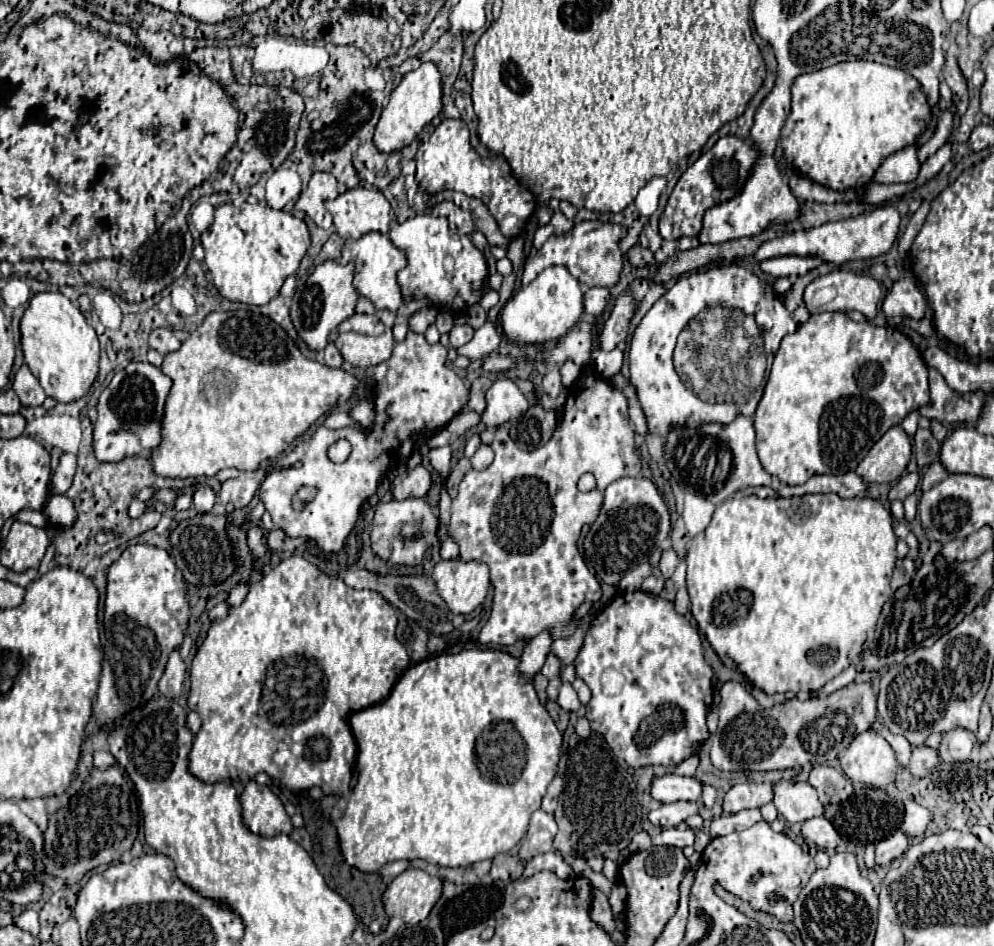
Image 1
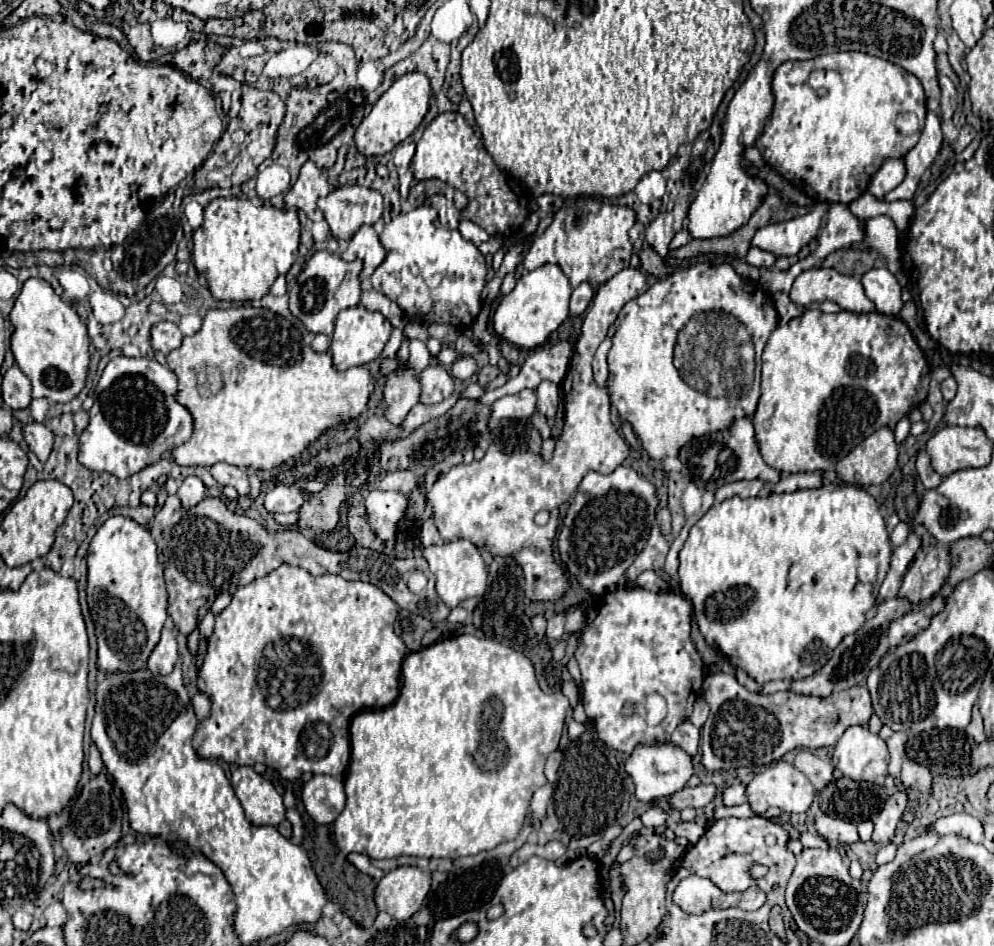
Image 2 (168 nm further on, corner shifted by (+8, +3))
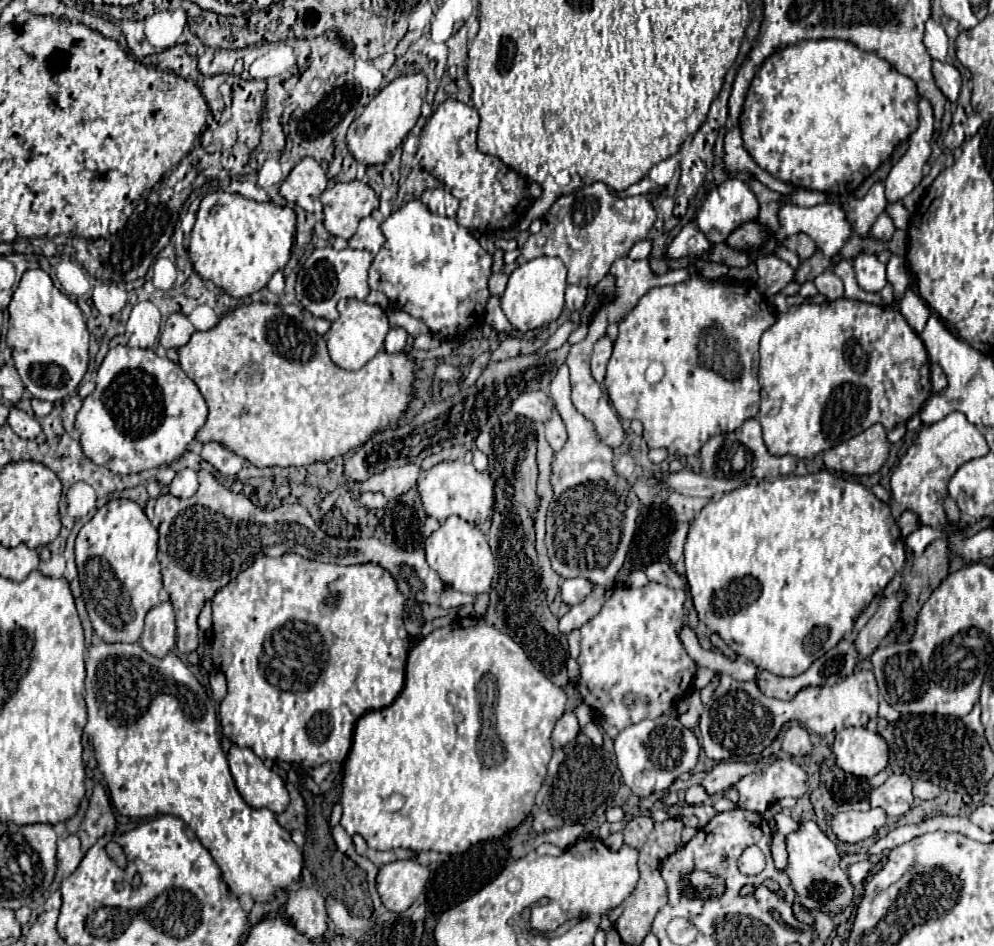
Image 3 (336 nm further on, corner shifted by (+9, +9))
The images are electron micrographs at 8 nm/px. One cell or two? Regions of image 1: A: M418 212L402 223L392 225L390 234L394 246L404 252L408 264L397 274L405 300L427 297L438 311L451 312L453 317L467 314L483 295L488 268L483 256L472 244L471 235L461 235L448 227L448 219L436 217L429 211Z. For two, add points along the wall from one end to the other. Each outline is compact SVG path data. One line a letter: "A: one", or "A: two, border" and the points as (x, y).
A: one

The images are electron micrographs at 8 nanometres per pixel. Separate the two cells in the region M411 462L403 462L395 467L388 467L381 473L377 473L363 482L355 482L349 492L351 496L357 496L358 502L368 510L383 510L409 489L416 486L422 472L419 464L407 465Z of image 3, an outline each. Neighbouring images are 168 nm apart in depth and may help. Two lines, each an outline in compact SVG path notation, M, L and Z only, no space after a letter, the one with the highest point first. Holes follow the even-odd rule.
M403 462L395 467L388 467L381 473L377 473L363 482L355 482L353 489L349 492L351 496L357 496L360 492L381 492L389 502L393 502L396 498L409 489L416 486L418 478L422 472L419 464L413 462L414 465L407 465L411 462Z
M360 492L357 498L360 505L368 510L383 510L383 508L387 508L390 505L390 502L381 492Z

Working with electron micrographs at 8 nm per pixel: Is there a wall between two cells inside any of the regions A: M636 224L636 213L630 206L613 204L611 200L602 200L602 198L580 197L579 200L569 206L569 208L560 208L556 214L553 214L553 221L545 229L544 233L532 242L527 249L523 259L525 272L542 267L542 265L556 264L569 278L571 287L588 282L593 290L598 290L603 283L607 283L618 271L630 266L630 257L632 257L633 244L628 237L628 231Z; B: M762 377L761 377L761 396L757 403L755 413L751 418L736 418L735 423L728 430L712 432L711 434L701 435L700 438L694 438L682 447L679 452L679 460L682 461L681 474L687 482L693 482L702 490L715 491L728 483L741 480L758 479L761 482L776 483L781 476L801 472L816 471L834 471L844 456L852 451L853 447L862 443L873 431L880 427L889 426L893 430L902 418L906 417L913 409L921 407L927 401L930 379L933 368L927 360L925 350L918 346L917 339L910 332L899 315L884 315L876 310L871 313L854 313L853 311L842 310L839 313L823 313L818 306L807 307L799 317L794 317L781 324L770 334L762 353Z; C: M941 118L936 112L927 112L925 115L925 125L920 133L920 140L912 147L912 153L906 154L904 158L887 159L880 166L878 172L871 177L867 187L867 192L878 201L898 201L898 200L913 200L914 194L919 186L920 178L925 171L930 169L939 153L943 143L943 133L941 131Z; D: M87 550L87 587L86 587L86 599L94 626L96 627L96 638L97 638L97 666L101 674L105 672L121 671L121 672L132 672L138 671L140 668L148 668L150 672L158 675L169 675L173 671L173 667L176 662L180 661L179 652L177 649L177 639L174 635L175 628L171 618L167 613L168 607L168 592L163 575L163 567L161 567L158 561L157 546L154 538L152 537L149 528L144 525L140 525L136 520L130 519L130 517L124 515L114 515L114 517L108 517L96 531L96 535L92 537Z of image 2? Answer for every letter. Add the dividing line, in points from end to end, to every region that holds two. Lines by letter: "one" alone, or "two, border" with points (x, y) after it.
A: one
B: two, border (751, 418), (754, 437), (762, 458), (781, 475)
C: two, border (903, 158), (905, 166), (903, 179), (884, 199)
D: two, border (168, 617), (163, 623), (159, 639), (147, 657), (146, 667)

